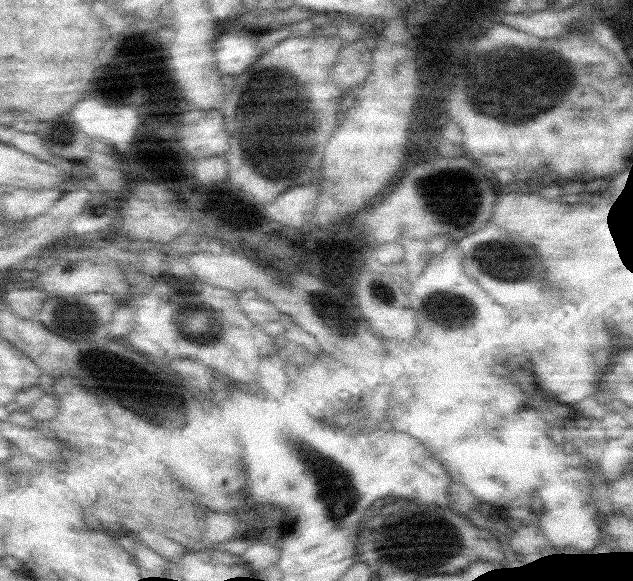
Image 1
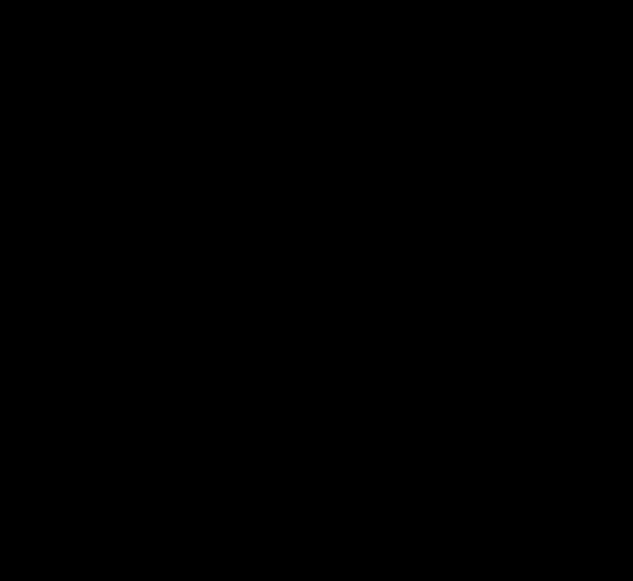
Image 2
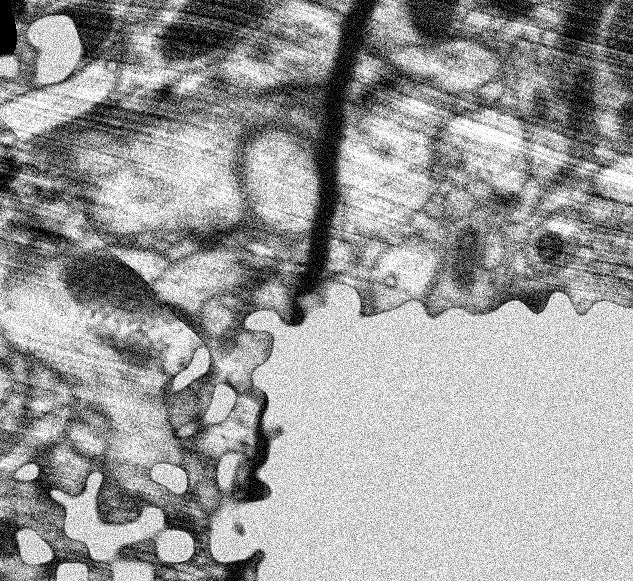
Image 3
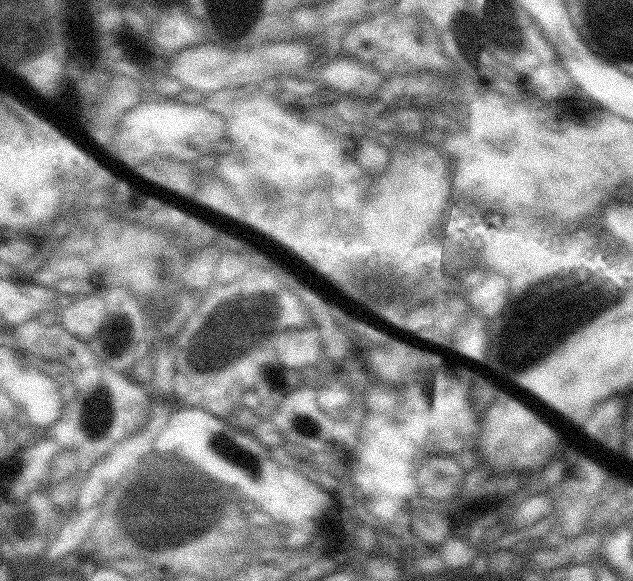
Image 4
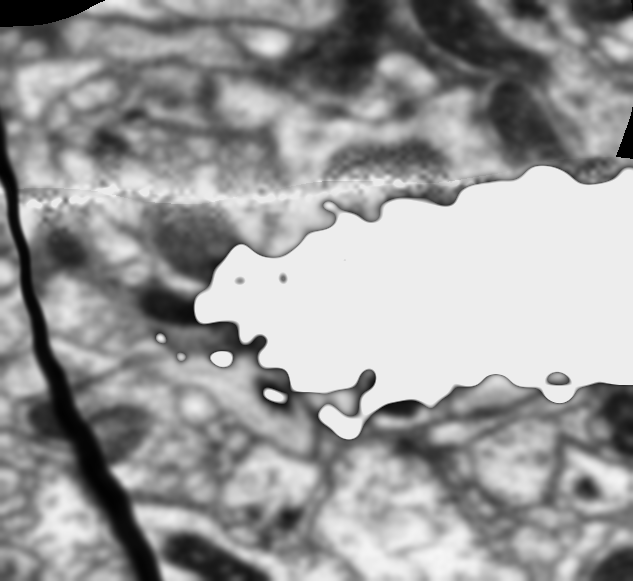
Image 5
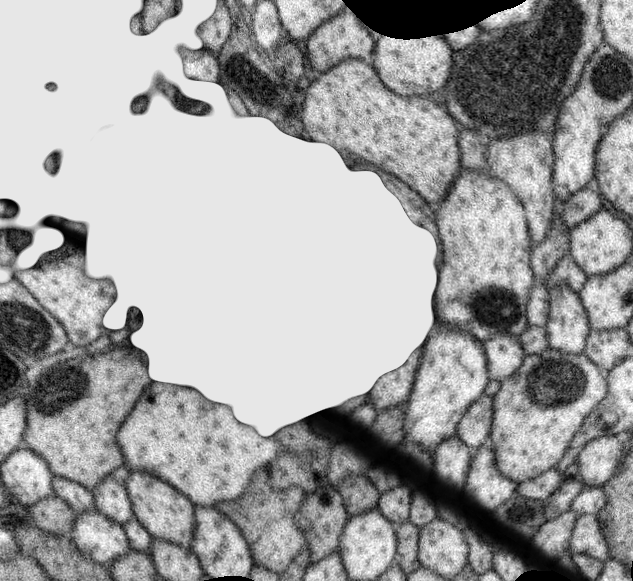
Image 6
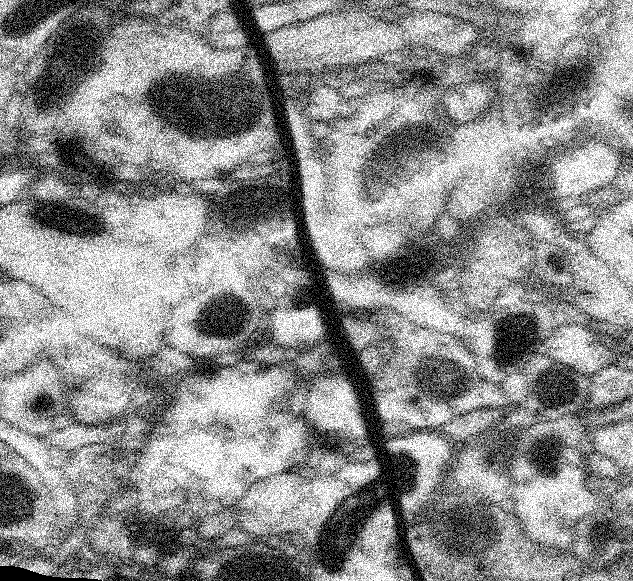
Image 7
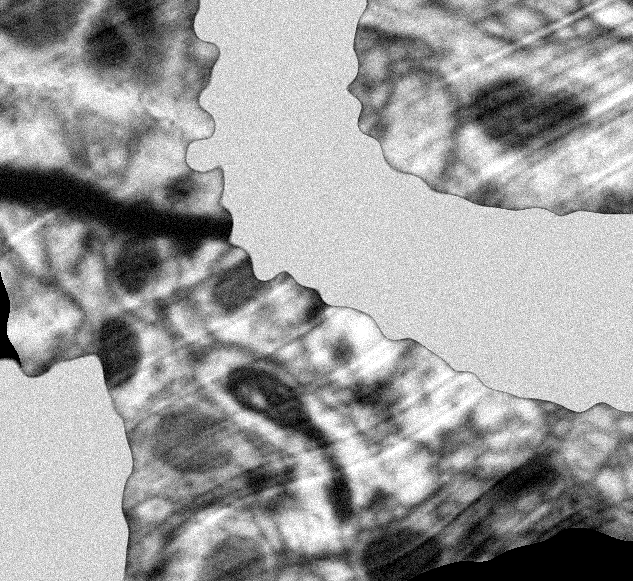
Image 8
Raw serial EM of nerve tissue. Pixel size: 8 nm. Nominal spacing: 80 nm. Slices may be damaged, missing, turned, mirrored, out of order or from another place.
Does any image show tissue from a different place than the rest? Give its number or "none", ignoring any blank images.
6

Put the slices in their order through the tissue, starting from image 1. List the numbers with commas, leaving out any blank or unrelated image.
1, 5, 7, 8, 4, 3

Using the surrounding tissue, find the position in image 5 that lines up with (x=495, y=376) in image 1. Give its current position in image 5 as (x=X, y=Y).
(x=426, y=485)

